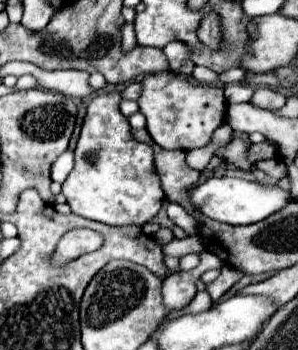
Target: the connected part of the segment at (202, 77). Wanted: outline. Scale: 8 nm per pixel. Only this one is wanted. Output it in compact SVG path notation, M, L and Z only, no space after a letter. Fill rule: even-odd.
M195 66L192 72L192 78L198 83L214 84L219 80L219 75L211 69Z

